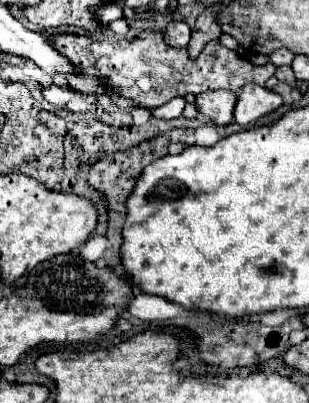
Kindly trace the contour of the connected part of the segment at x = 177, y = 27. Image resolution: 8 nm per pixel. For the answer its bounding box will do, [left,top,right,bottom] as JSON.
[163,20,191,48]

